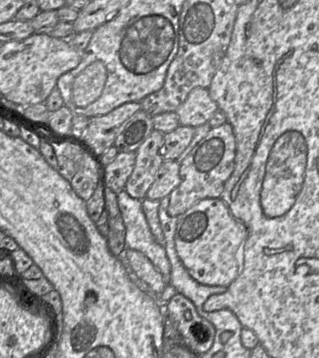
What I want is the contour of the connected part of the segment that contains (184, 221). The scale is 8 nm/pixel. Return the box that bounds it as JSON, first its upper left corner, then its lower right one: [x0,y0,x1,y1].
[176,198,246,287]

